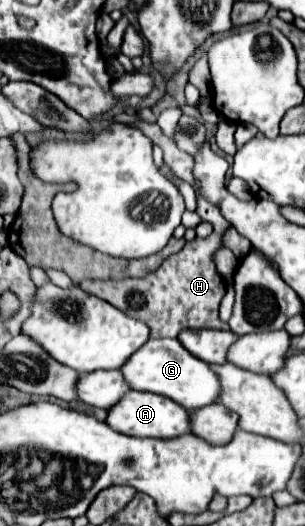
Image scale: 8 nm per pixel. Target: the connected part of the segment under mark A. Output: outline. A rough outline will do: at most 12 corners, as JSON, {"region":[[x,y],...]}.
{"region":[[130,390],[106,422],[128,436],[190,434],[174,400]]}

